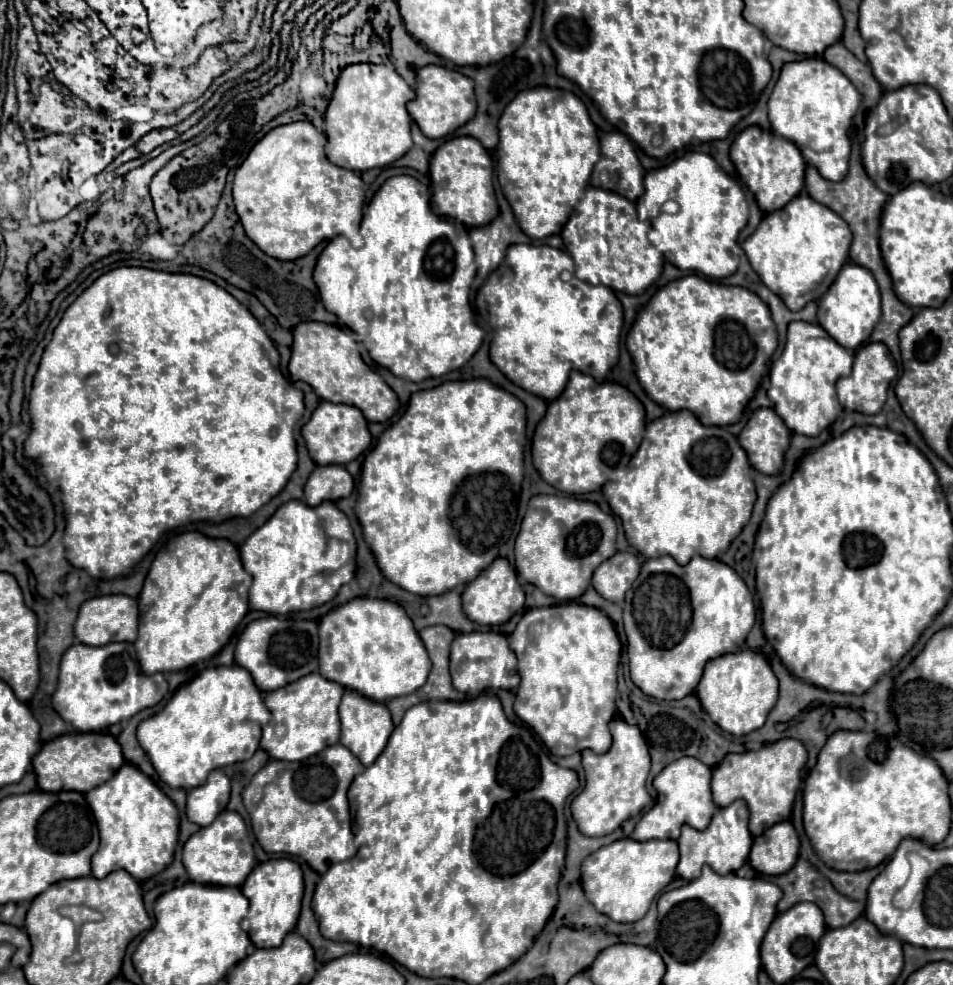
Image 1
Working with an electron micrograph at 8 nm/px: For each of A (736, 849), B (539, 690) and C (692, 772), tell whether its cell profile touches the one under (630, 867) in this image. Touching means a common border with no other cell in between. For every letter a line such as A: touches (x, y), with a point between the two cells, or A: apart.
A: touches (678, 857)
B: apart
C: touches (655, 838)

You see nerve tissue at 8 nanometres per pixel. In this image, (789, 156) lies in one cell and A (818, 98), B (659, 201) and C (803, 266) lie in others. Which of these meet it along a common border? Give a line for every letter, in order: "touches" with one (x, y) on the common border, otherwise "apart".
A: touches (795, 145)
B: touches (739, 180)
C: touches (784, 205)

